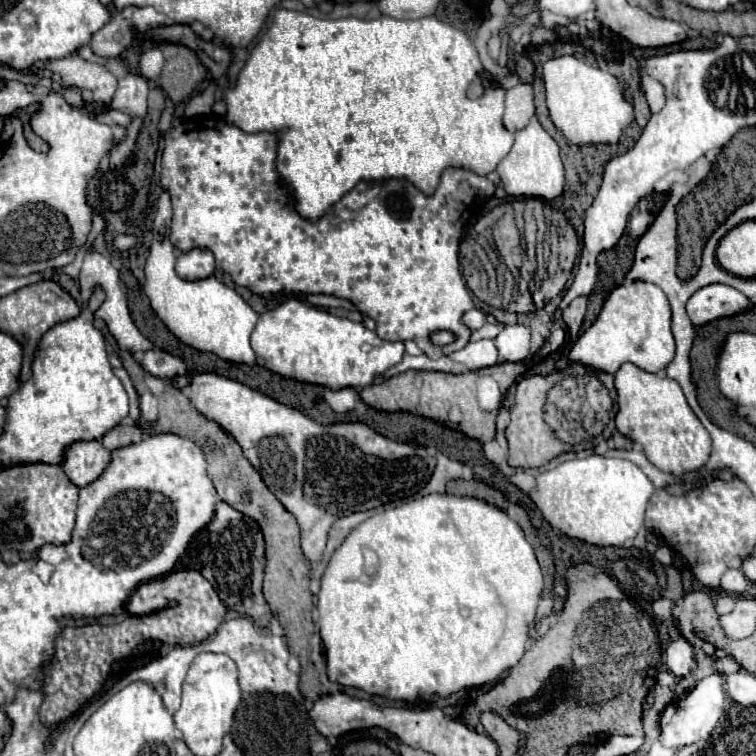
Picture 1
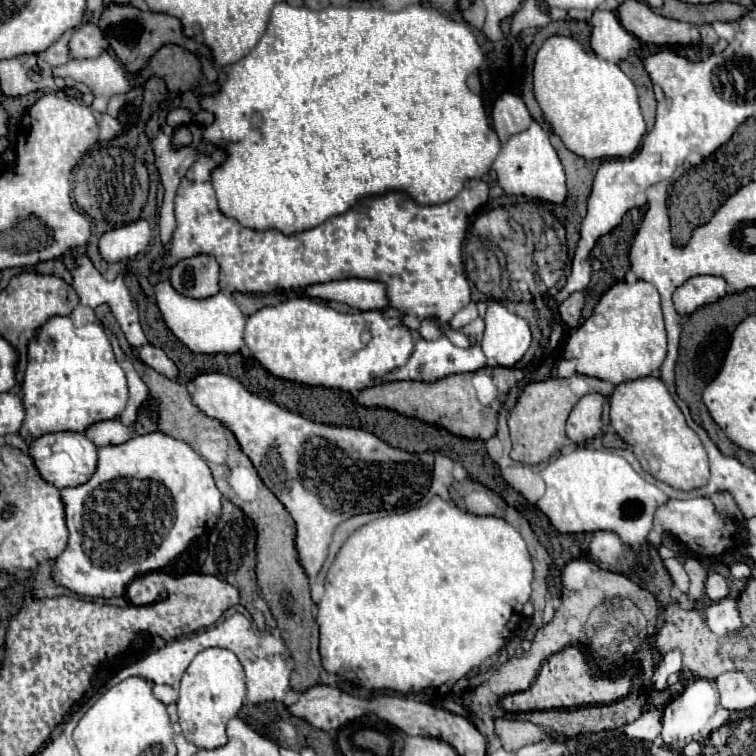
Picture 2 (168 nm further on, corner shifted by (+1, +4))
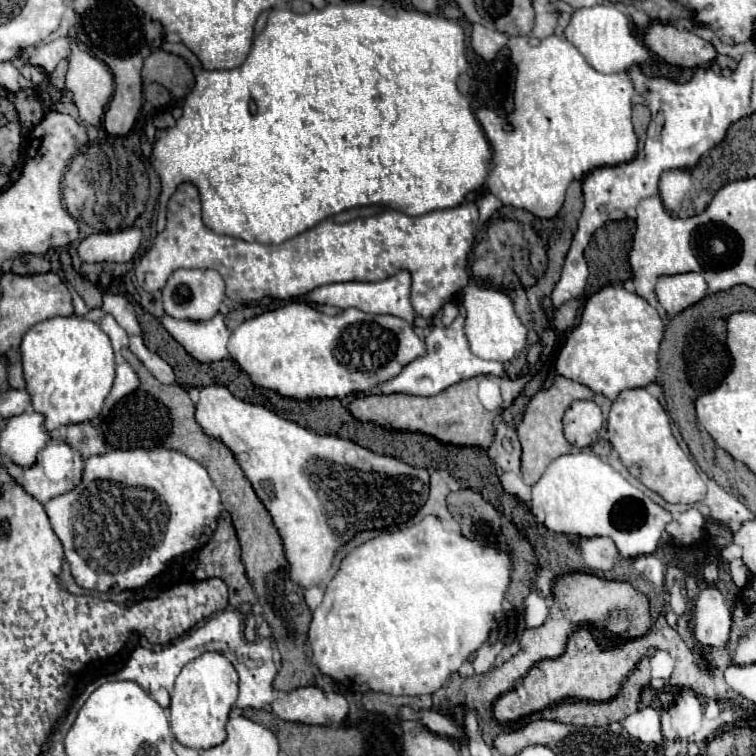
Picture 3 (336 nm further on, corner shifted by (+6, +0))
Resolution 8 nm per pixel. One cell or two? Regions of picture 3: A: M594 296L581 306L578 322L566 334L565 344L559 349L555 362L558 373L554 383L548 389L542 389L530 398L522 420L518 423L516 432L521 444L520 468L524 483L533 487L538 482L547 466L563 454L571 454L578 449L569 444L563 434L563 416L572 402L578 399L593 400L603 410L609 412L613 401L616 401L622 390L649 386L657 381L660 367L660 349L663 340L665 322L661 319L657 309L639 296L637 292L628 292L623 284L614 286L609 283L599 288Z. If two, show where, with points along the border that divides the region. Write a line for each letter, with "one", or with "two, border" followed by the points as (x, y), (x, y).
A: two, border (557, 375), (563, 375), (583, 383), (612, 401)

